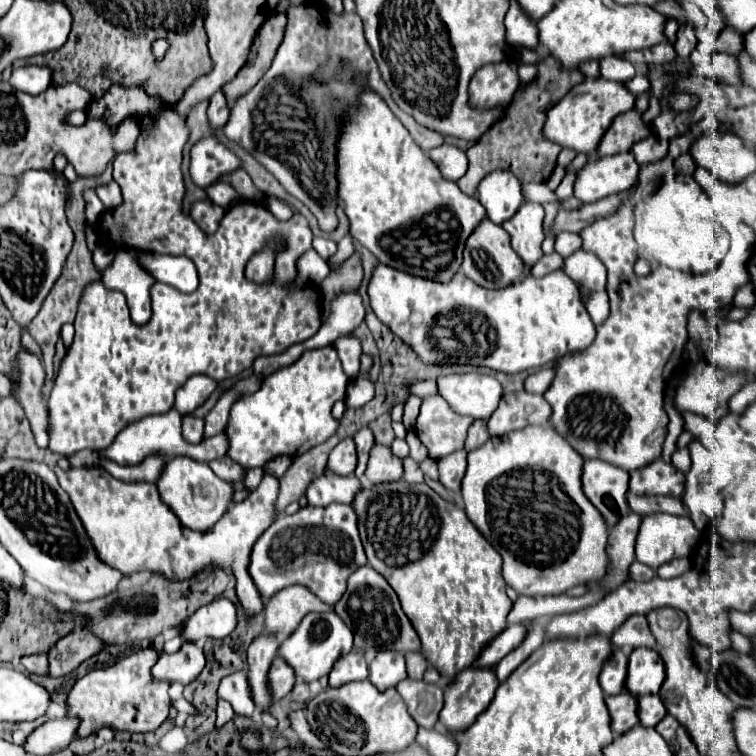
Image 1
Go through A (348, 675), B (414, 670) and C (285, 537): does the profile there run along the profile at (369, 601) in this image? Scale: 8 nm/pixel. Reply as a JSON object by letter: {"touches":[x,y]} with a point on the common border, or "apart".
{"A":{"touches":[363,651]},"B":{"touches":[412,651]},"C":{"touches":[346,583]}}

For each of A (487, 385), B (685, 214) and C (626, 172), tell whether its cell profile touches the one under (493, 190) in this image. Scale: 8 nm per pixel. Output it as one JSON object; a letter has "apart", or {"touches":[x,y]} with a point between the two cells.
{"A":"apart","B":"apart","C":"apart"}

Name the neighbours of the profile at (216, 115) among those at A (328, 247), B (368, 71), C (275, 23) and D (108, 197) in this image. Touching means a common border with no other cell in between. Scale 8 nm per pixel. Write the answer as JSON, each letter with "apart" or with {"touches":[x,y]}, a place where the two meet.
{"A":"apart","B":{"touches":[228,117]},"C":{"touches":[225,97]},"D":"apart"}

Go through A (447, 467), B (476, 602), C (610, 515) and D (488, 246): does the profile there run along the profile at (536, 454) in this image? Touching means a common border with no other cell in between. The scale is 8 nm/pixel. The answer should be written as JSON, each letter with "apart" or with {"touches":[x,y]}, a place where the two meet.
{"A":{"touches":[464,473]},"B":{"touches":[487,541]},"C":{"touches":[589,499]},"D":"apart"}

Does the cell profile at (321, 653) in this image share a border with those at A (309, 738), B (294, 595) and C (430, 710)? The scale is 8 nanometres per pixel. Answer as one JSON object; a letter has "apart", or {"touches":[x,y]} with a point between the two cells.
{"A":"apart","B":{"touches":[302,621]},"C":"apart"}

